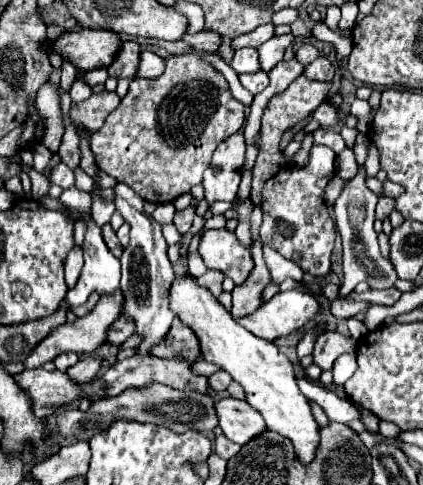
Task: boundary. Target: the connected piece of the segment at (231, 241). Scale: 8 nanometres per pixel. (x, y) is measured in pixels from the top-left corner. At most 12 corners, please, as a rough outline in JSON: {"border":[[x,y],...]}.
{"border":[[227,228],[205,230],[199,256],[207,268],[243,284],[251,254]]}

